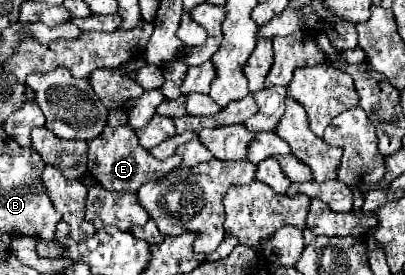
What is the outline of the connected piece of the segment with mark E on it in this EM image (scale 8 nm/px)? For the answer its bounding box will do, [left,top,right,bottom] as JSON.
[87,125,181,193]

